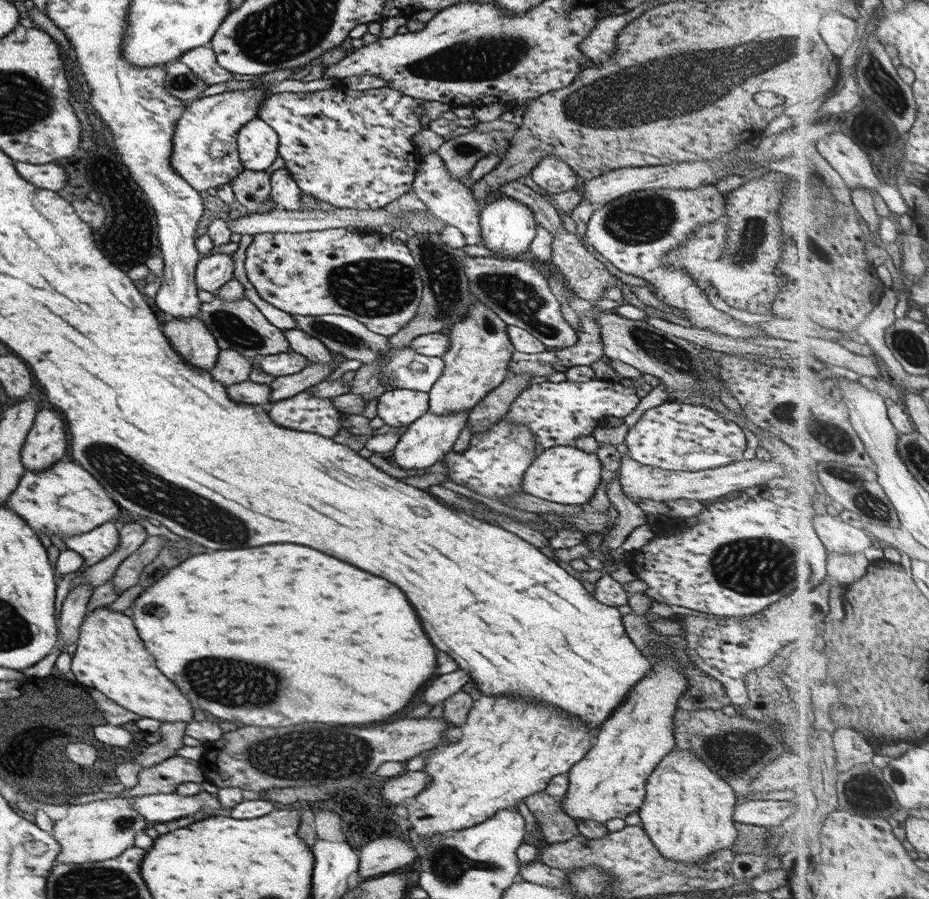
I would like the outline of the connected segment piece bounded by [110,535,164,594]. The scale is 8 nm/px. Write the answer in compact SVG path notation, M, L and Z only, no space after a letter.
M149 535L141 543L141 546L138 546L125 560L120 562L120 565L115 569L114 575L110 578L118 594L137 584L139 573L143 570L143 567L149 564L149 560L153 560L153 556L163 546L163 536Z

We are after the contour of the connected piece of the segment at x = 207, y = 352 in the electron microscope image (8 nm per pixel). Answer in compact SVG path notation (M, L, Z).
M199 316L166 320L162 326L168 343L195 370L211 371L217 362L219 347Z

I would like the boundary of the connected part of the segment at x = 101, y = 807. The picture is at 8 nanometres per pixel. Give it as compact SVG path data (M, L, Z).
M120 795L115 798L93 800L83 804L69 805L66 816L53 822L52 837L59 844L57 863L99 862L115 858L134 846L133 837L149 825L132 809L132 797Z

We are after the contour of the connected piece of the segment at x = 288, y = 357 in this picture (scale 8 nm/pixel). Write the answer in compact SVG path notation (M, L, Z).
M287 349L279 354L257 356L251 361L250 370L259 368L274 377L283 376L301 371L307 365L307 361L307 358L302 354Z

